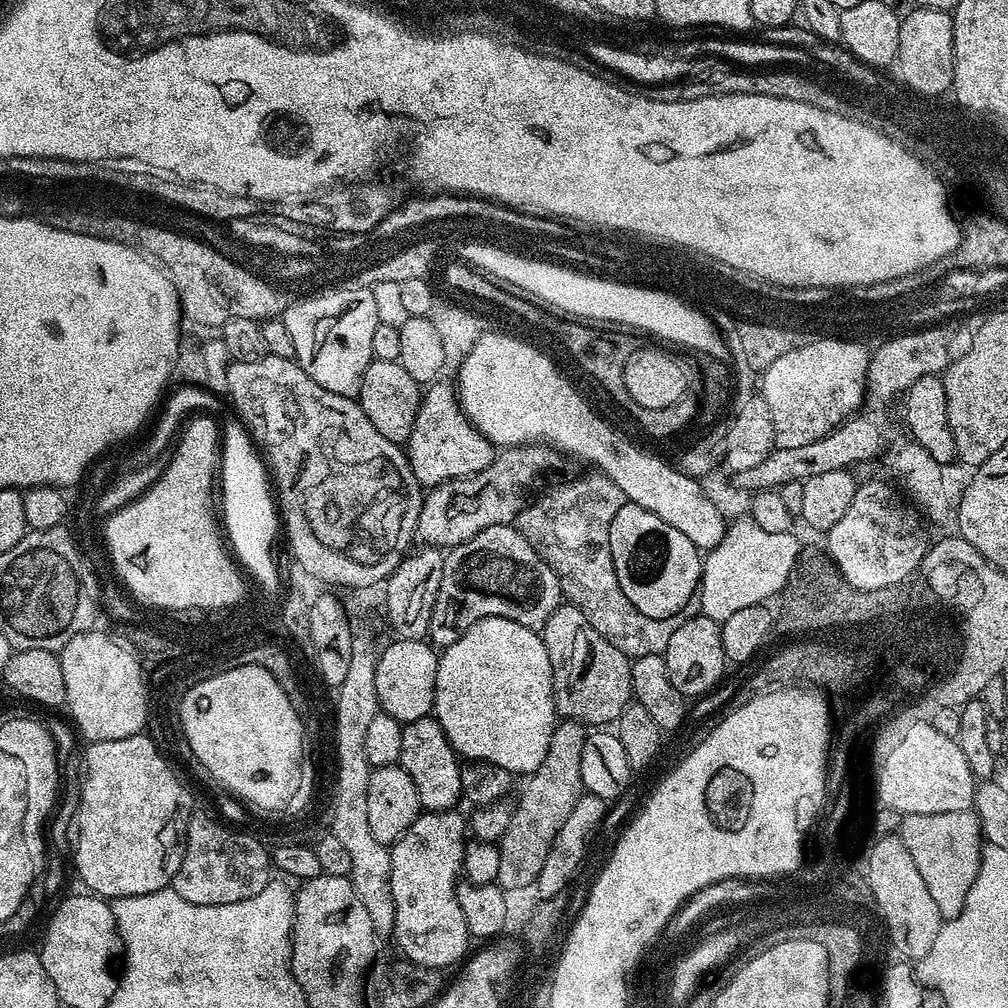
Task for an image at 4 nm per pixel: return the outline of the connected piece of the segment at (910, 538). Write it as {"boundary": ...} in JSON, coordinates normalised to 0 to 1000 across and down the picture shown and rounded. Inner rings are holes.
{"boundary":[[[873,476],[854,479],[843,506],[819,529],[821,553],[839,578],[852,587],[869,587],[895,577],[912,564],[923,543],[923,535],[913,521],[914,509],[886,484]]]}

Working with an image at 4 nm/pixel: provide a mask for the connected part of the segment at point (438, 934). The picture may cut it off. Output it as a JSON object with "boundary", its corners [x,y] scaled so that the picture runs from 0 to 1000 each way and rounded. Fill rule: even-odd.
{"boundary":[[[452,804],[418,805],[404,827],[387,841],[387,883],[391,887],[393,937],[410,956],[430,962],[455,957],[465,943],[462,911],[458,911],[458,899],[454,899],[452,890],[462,836],[462,813],[454,807]]]}

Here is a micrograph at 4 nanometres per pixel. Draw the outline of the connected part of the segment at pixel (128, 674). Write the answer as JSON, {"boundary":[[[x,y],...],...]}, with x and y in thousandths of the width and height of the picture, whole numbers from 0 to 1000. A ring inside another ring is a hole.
{"boundary":[[[99,626],[82,627],[69,633],[58,648],[62,673],[65,677],[65,702],[71,705],[84,735],[138,730],[147,717],[149,683],[145,678],[145,667],[143,671],[129,644],[122,643],[113,632]]]}

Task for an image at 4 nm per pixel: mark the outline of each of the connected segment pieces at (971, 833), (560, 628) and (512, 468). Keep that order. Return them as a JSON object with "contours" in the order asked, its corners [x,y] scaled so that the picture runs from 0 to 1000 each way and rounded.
{"contours":[[[[967,805],[903,808],[894,813],[891,828],[899,843],[903,843],[903,851],[907,851],[907,859],[911,859],[915,875],[919,875],[923,888],[927,890],[934,914],[950,911],[950,907],[954,907],[958,887],[962,887],[962,879],[966,879],[972,862],[974,826]]],[[[557,597],[550,609],[542,613],[538,630],[542,649],[546,649],[553,711],[580,720],[610,719],[629,694],[627,655],[610,644],[593,625],[589,625],[577,606],[563,597]]],[[[535,440],[499,445],[482,466],[469,472],[443,476],[421,488],[419,506],[413,515],[412,535],[427,544],[447,546],[458,538],[466,538],[470,530],[478,530],[478,526],[486,522],[508,520],[529,495],[528,487],[551,477],[560,459],[561,453],[551,444]]]]}

